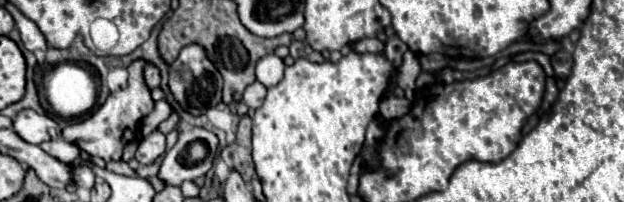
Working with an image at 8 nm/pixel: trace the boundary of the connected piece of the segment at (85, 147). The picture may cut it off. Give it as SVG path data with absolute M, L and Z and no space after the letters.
M136 59L132 61L126 69L128 69L128 85L120 91L114 91L108 95L106 103L92 113L88 119L78 121L78 123L70 123L62 129L62 135L66 141L70 143L78 143L78 147L86 153L90 153L92 157L102 157L106 163L108 161L118 161L122 157L122 151L126 147L126 143L130 143L138 129L140 129L140 121L152 113L154 109L154 99L150 95L150 89L144 81L144 67L146 61L144 59Z

